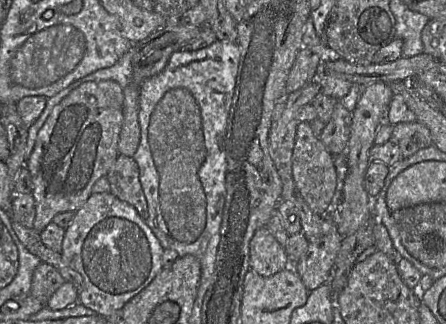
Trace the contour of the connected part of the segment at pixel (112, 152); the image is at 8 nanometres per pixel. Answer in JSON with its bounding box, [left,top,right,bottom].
[26,80,123,231]

